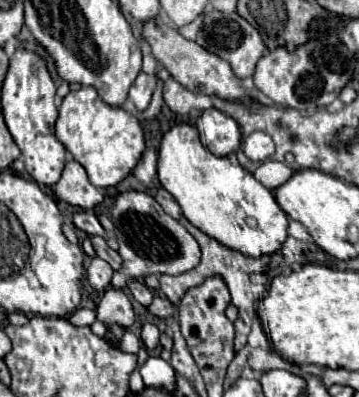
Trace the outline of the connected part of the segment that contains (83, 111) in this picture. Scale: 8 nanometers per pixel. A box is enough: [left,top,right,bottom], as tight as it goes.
[56,86,144,188]

